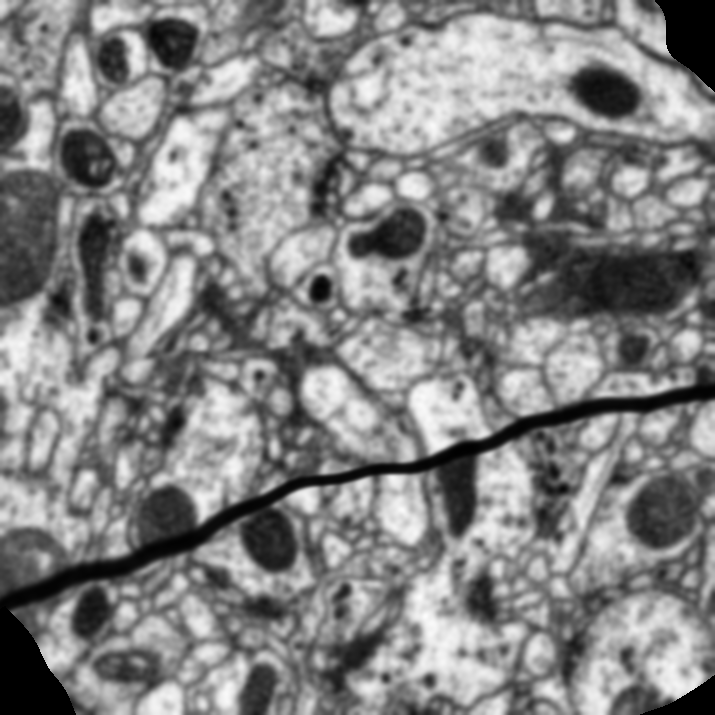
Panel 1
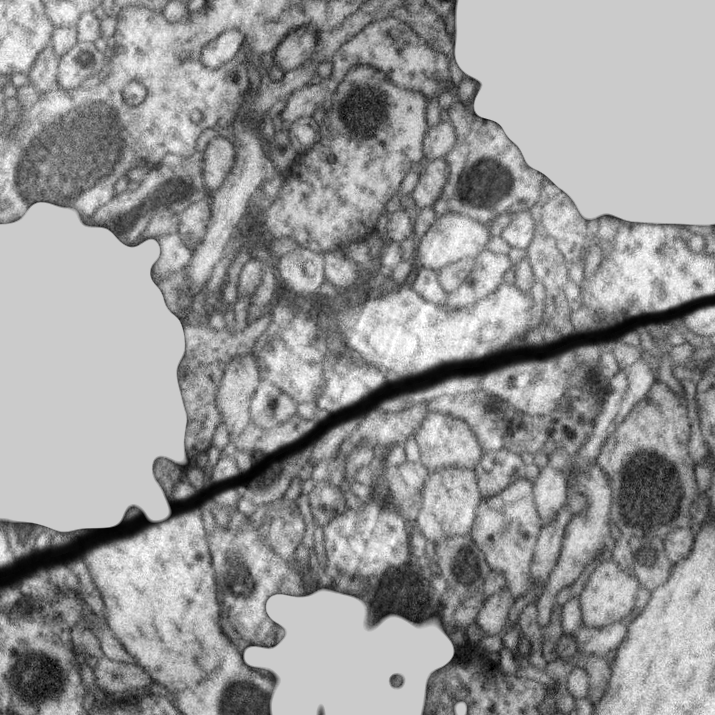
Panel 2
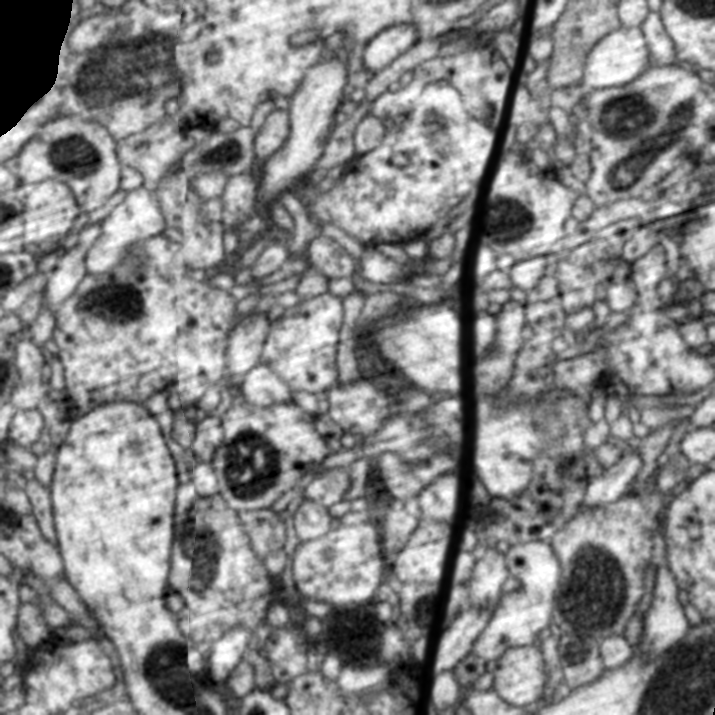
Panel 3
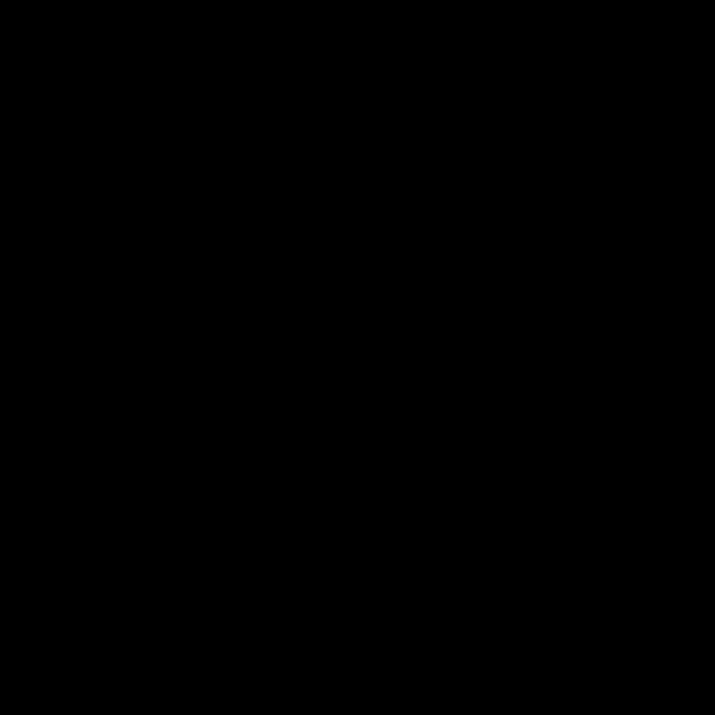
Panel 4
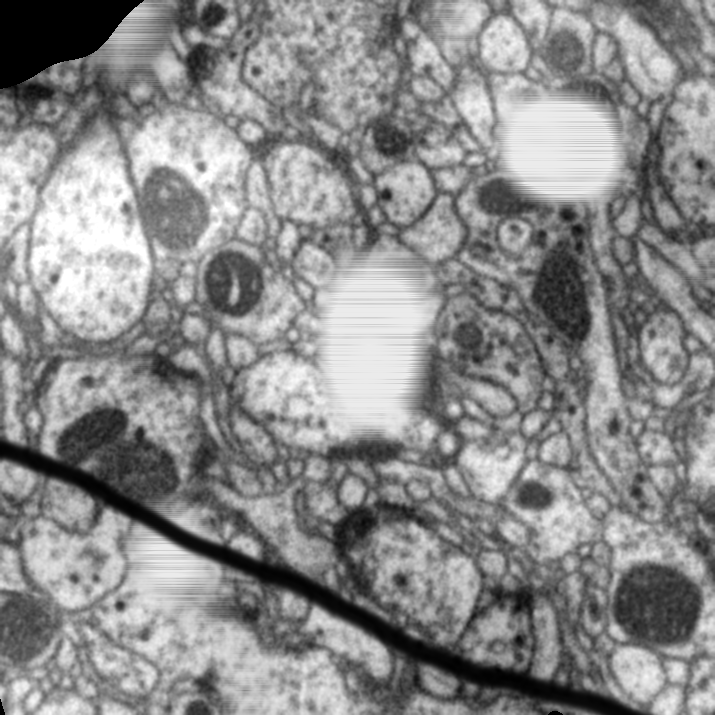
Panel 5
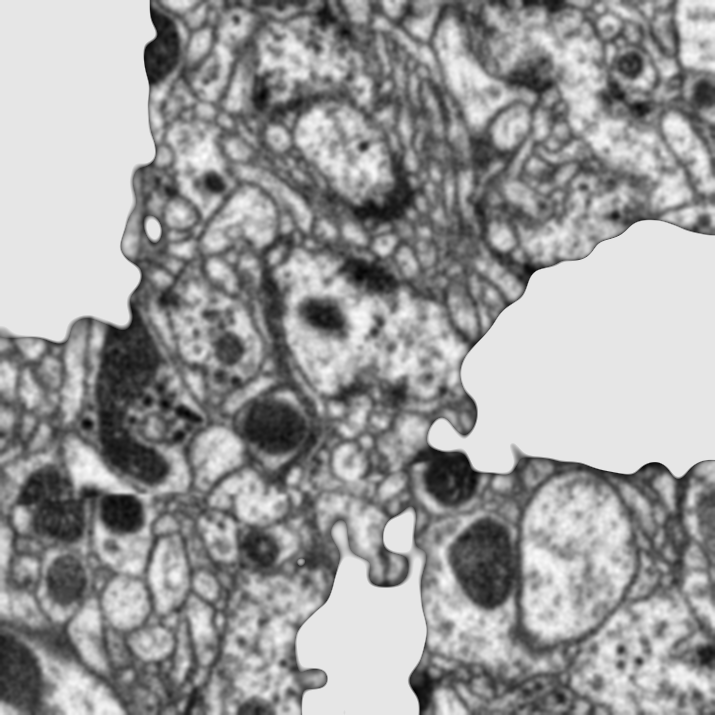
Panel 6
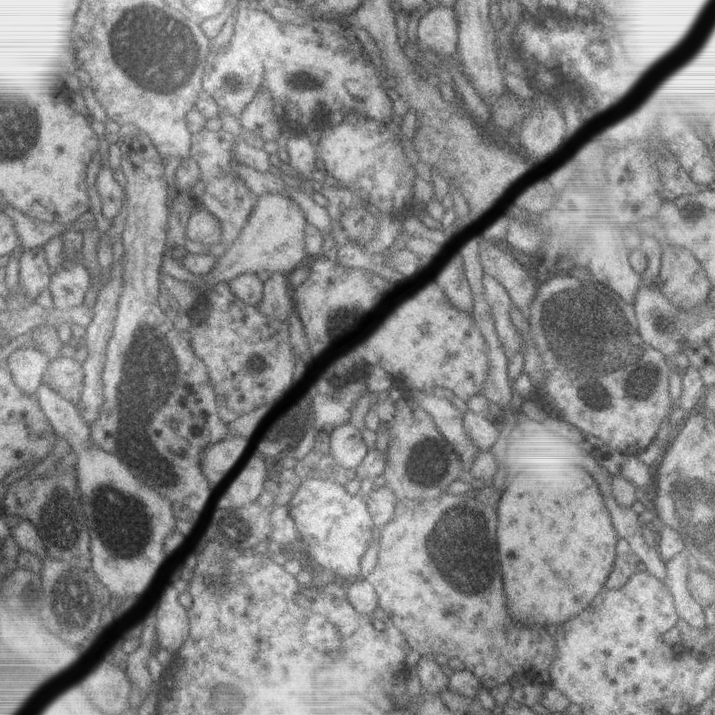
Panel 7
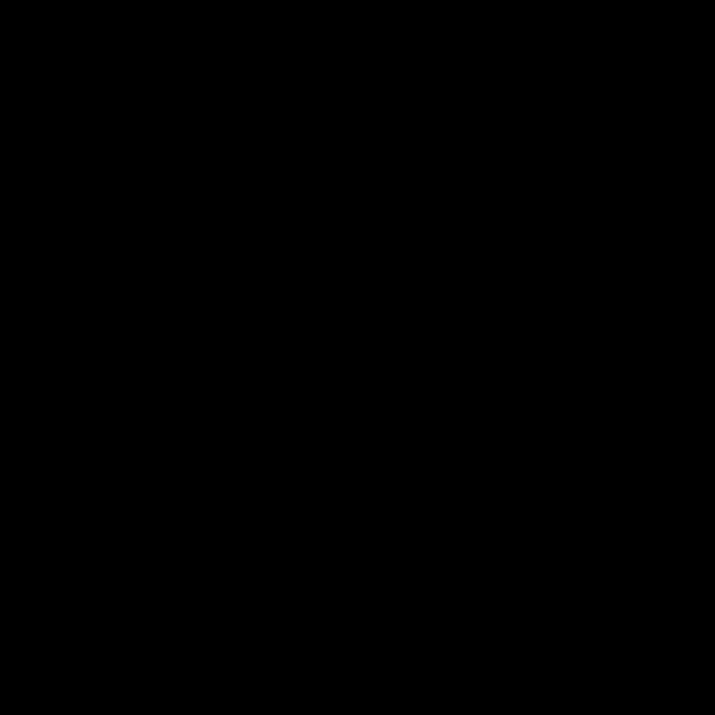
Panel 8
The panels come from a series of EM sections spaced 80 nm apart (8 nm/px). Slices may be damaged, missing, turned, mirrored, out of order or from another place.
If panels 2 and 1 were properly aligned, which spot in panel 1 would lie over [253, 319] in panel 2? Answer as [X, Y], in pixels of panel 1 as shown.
[239, 313]

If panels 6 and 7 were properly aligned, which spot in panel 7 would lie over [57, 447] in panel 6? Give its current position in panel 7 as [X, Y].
[77, 455]

